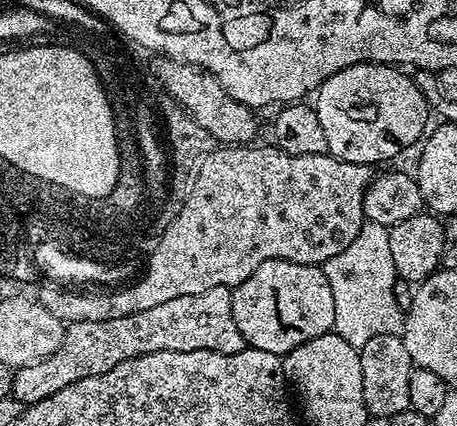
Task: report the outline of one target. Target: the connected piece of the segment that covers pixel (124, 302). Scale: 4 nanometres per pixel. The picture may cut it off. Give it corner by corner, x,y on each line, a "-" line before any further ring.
219,145
206,155
182,211
158,238
151,253
146,256
145,270
130,285
118,289
87,289
82,295
79,292
82,290
66,291
68,288
58,282
43,281
37,287
37,301
64,325
81,321
113,321
117,317
129,317
129,313
154,309
177,297
205,293
205,289
234,289
265,261
284,259
301,265
322,265
349,249
365,222
363,198
373,178
372,168
365,163
341,161
330,153
290,155
274,145
255,146

